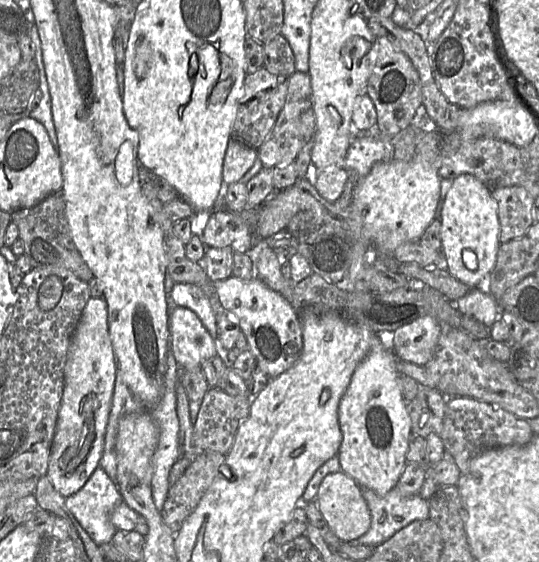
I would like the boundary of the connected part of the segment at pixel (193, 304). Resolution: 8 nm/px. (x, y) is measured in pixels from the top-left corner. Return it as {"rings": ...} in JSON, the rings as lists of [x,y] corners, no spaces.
{"rings":[[[176,283],[170,295],[176,306],[194,311],[210,335],[217,340],[216,299],[210,298],[198,286],[188,283]]]}

